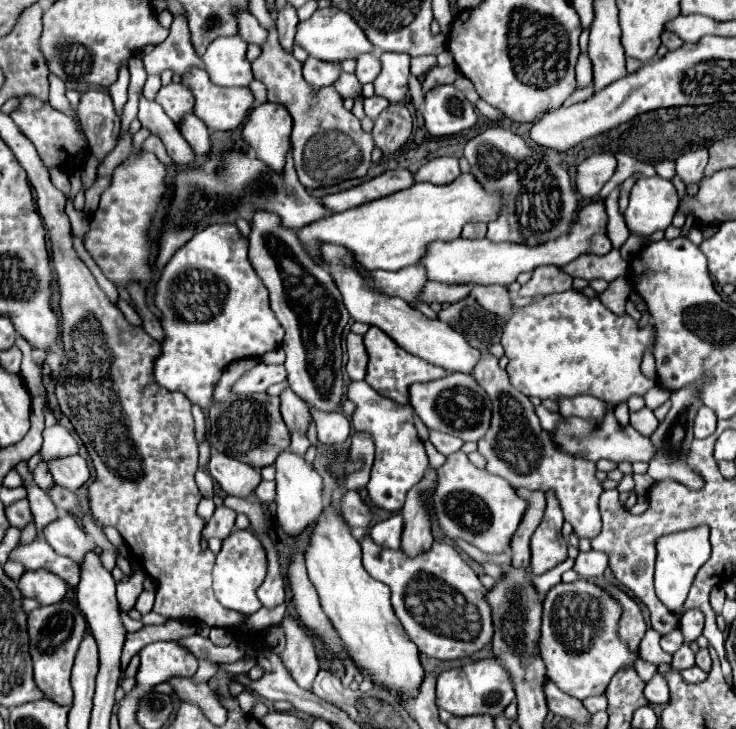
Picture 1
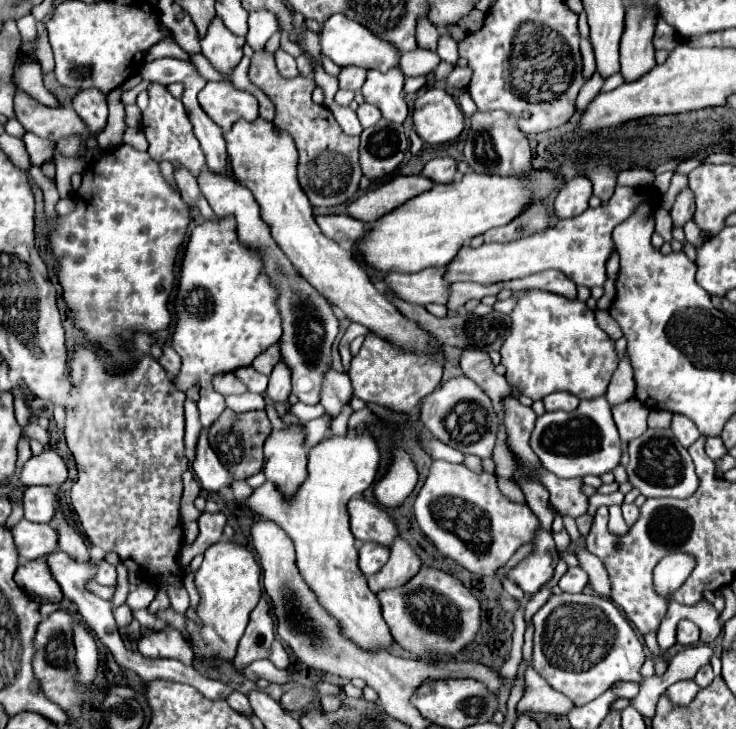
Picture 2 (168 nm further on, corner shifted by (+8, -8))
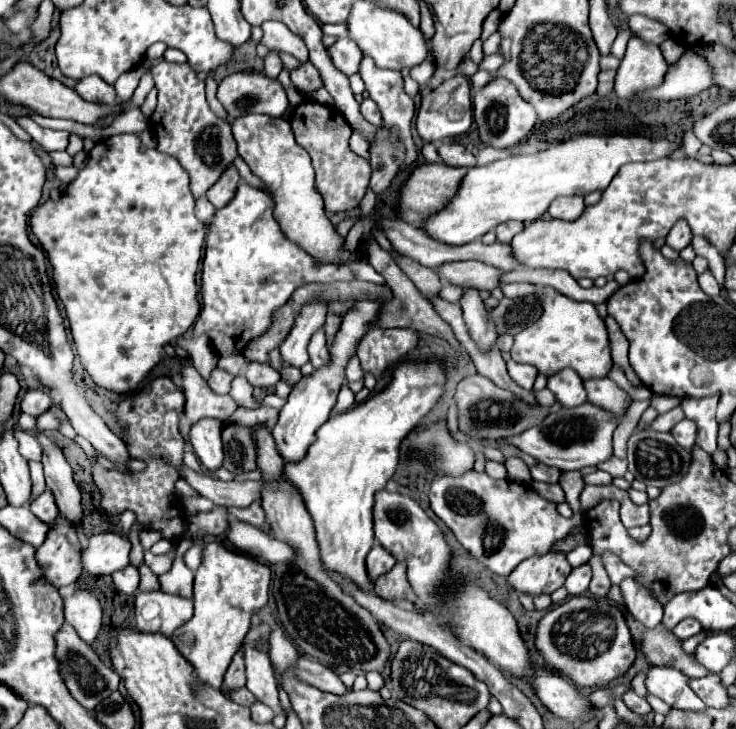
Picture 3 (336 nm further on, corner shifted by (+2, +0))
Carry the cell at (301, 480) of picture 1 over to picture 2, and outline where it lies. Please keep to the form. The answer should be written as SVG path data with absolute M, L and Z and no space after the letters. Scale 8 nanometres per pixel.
M290 424L284 430L272 430L264 444L262 472L280 492L292 496L306 478L306 428Z

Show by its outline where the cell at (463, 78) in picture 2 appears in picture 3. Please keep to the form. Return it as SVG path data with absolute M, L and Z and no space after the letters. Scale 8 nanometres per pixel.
M492 54L492 56L484 56L482 62L478 64L478 70L488 70L488 72L496 72L500 68L500 64L504 62L502 54Z

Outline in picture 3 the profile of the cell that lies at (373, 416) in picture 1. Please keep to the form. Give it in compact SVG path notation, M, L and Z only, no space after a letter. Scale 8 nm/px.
M318 330L312 336L312 340L308 344L308 354L310 354L310 362L316 370L330 364L330 350L328 350L328 344L326 344L326 338L324 338L324 330Z

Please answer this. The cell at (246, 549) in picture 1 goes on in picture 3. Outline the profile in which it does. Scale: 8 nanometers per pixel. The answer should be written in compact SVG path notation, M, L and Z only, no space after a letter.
M210 542L204 548L202 564L194 574L194 598L192 598L194 600L194 616L186 624L182 624L182 628L178 628L178 632L174 632L174 636L172 636L174 646L196 668L198 678L202 682L206 682L214 688L222 686L224 672L226 672L234 652L242 646L242 640L244 640L246 632L250 630L252 618L268 602L268 586L270 586L270 568L266 564L262 564L242 552L228 550L226 546L222 546L218 542Z

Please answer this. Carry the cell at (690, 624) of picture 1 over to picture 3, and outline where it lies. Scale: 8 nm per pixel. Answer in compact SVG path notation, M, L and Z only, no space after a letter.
M686 618L686 620L682 620L682 622L674 628L674 634L676 634L680 640L686 640L686 638L690 638L690 636L696 636L700 630L702 630L702 626L700 626L698 620Z

